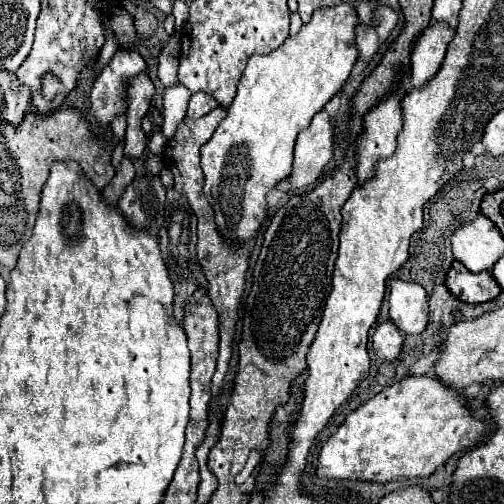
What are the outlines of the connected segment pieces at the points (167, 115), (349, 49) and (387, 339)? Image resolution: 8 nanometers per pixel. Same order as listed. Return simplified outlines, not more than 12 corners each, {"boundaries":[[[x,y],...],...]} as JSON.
{"boundaries":[[[180,84],[164,90],[162,134],[170,140],[186,116],[190,92]],[[352,4],[252,56],[202,146],[216,230],[250,244],[294,144],[356,64]],[[388,320],[372,336],[374,352],[386,362],[398,360],[402,334]]]}

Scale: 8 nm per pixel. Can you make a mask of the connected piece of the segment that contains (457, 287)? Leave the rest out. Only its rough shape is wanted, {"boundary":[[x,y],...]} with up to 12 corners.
{"boundary":[[458,260],[446,286],[468,304],[502,292],[488,270],[474,274]]}

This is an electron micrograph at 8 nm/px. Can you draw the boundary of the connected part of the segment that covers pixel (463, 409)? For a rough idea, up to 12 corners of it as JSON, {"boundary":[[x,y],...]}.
{"boundary":[[438,376],[350,412],[318,476],[430,476],[492,426]]}

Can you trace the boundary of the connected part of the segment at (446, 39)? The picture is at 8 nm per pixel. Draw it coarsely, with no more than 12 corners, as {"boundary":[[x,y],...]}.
{"boundary":[[428,26],[414,46],[410,80],[424,88],[438,74],[454,30]]}

